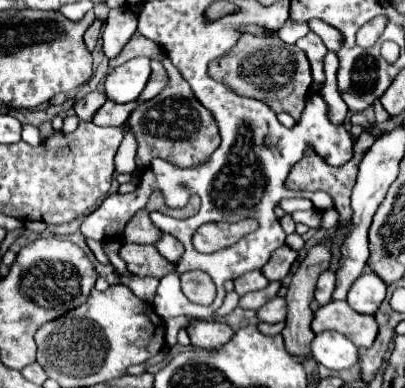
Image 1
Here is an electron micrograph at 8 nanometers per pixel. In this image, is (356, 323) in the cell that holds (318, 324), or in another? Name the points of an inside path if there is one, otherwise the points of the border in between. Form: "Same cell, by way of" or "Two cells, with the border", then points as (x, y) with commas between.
Same cell, by way of (337, 322)

